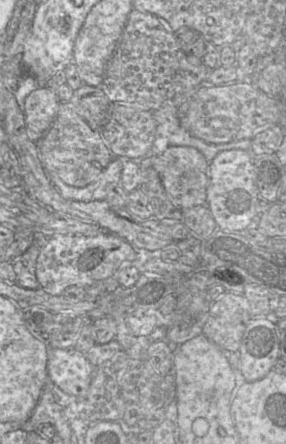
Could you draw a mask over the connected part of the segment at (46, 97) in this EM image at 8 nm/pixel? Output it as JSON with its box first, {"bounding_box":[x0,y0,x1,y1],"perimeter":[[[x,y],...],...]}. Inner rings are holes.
{"bounding_box":[23,86,60,141],"perimeter":[[[38,86],[31,91],[23,102],[27,130],[30,138],[39,141],[51,127],[60,101],[54,90]]]}

